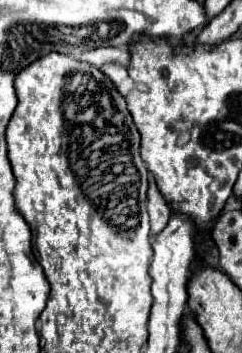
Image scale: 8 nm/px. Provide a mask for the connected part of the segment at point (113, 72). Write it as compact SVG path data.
M109 64L109 66L103 66L101 68L105 72L107 78L113 80L113 84L119 88L123 82L129 82L129 74L127 70L123 70L123 66L115 66L115 64Z

